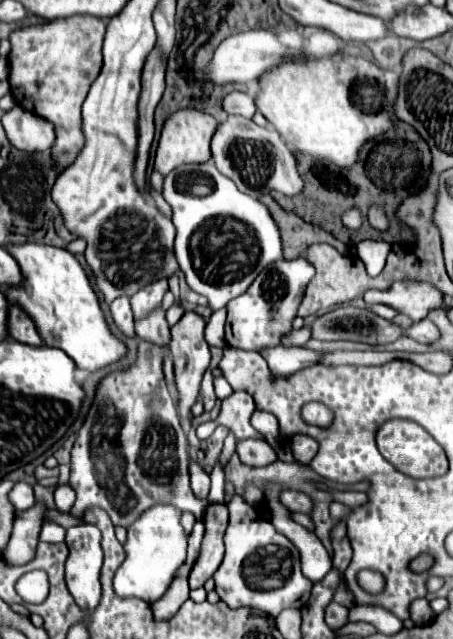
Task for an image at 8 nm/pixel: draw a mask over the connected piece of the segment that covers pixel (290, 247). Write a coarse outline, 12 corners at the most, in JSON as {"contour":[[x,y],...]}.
{"contour":[[270,194],[266,204],[284,240],[284,258],[302,256],[308,246],[326,242],[340,254],[346,244],[330,232],[304,222],[276,204]]}

